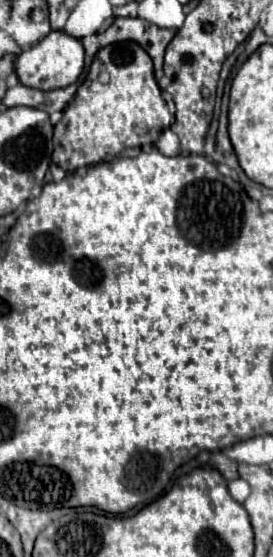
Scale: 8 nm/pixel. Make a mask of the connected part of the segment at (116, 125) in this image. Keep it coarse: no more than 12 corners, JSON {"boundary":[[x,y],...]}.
{"boundary":[[135,42],[97,52],[53,136],[65,172],[173,116]]}

